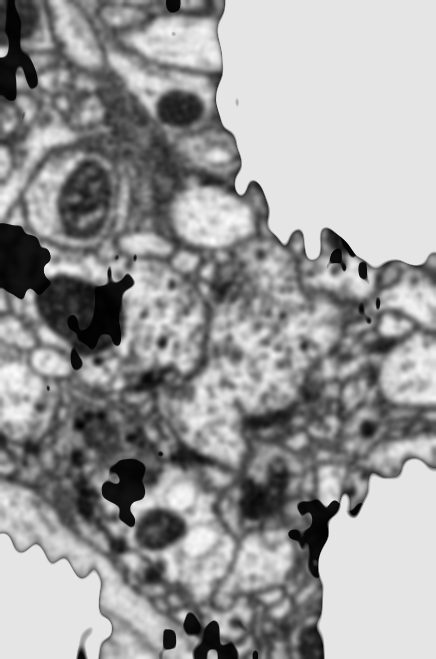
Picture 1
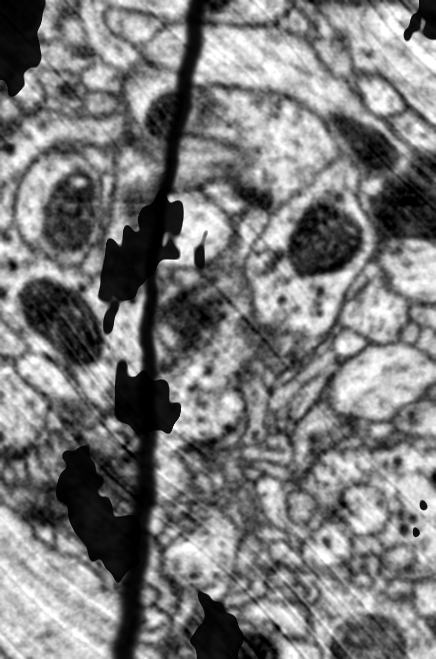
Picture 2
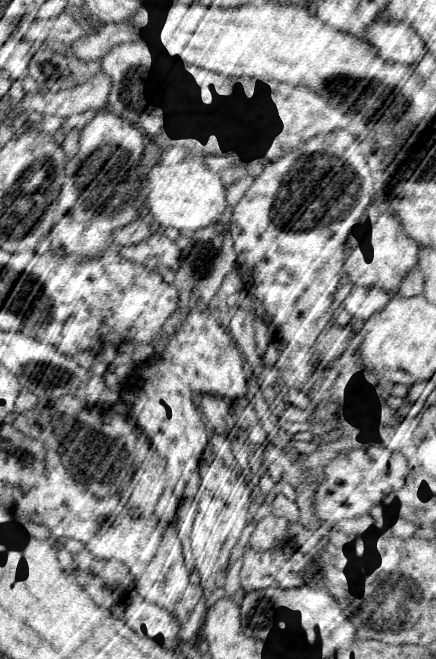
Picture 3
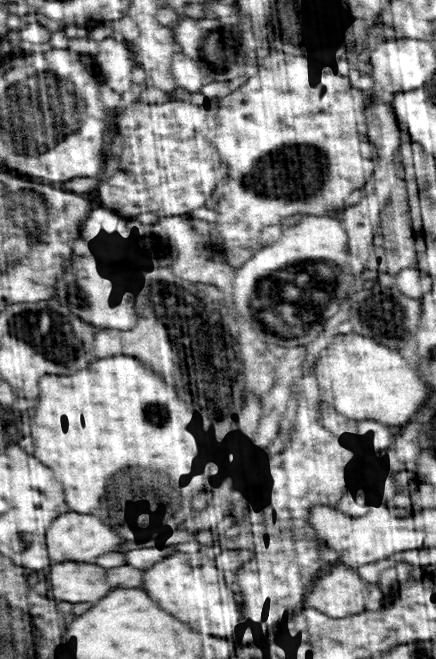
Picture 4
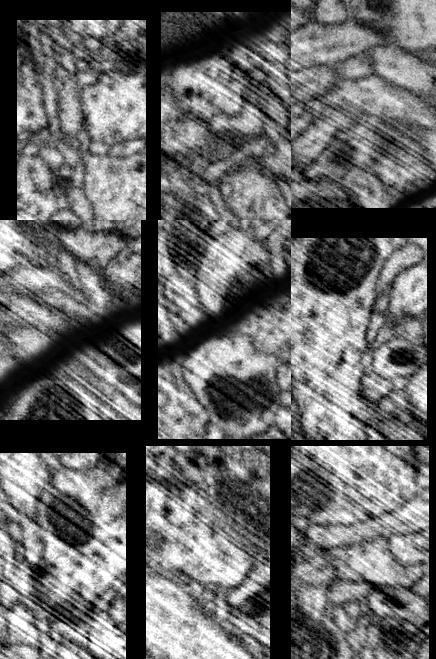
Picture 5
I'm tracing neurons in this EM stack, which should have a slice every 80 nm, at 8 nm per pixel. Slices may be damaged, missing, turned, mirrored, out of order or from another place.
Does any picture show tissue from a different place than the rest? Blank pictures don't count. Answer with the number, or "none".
4

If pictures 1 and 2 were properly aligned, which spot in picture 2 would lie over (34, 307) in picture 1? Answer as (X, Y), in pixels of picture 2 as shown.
(17, 313)

